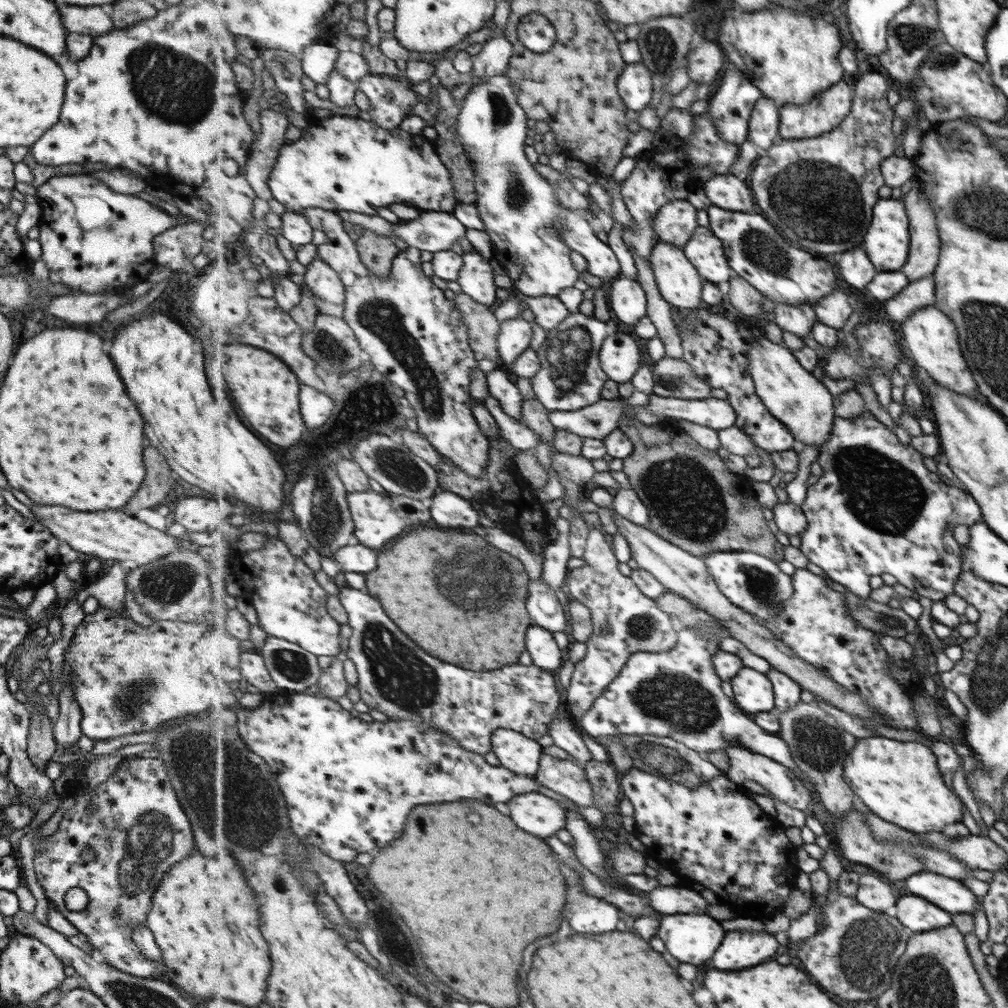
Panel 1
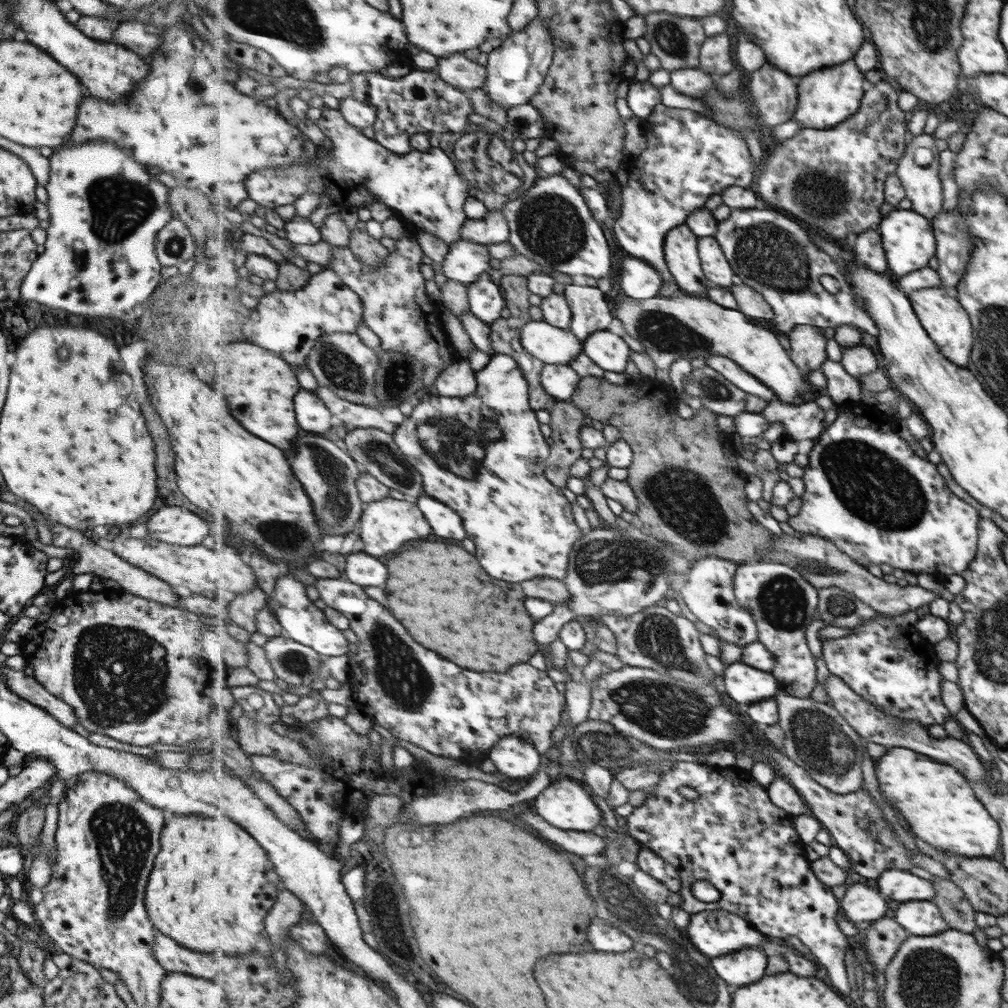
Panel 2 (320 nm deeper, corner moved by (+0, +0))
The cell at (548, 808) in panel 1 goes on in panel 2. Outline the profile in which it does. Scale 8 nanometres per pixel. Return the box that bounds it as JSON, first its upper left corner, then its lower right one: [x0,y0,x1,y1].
[534,777,603,832]

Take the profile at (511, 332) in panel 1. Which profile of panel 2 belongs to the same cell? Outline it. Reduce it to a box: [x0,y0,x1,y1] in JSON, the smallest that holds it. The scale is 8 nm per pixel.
[522,320,584,364]

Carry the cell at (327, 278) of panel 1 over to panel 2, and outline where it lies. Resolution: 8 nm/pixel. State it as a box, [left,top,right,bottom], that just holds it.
[243,268,364,366]

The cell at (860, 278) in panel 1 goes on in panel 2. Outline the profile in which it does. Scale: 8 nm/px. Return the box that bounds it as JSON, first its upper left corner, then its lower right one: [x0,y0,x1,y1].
[855,230,888,274]

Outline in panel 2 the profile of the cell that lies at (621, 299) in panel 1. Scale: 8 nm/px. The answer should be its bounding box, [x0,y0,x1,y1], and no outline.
[620,255,663,300]

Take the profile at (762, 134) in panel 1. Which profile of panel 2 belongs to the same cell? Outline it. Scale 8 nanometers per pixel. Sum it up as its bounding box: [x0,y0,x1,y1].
[746,64,799,126]

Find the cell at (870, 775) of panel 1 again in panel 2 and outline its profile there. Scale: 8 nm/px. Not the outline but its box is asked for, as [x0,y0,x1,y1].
[874,747,1001,858]

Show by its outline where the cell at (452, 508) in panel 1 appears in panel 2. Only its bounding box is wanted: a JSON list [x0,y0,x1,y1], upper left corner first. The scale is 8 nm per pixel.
[415,494,467,540]

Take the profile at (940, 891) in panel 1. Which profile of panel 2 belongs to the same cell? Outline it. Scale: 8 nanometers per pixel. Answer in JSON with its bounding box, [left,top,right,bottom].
[876,869,933,902]

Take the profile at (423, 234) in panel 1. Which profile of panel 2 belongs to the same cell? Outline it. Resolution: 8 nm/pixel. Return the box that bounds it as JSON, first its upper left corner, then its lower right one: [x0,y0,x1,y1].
[462,209,511,244]

